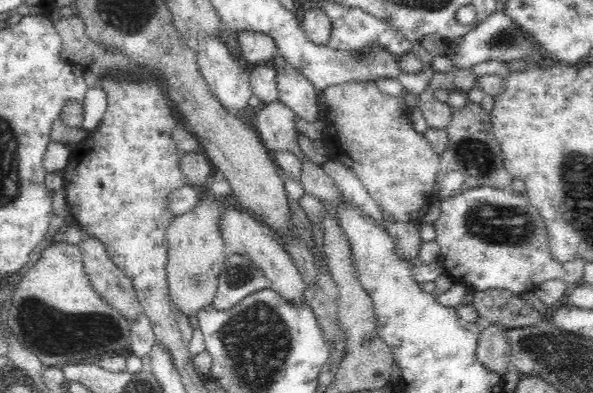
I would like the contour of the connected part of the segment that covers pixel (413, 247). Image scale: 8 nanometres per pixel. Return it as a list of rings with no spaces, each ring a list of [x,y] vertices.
[[[385,216],[384,224],[390,236],[398,241],[397,253],[399,256],[415,264],[420,254],[420,245],[423,244],[418,230],[418,221],[390,221],[388,216]]]

